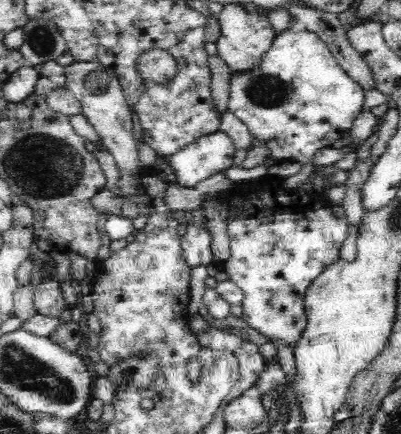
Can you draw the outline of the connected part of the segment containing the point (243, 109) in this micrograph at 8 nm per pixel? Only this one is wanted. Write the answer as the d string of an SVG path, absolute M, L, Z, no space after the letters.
M294 26L285 28L284 31L280 31L275 35L274 39L272 39L272 47L266 51L262 62L255 69L252 69L250 72L245 72L244 74L232 74L230 83L230 99L227 109L234 113L240 121L244 121L244 123L248 125L253 139L260 139L266 142L266 145L270 148L272 159L282 159L282 161L284 161L284 159L286 159L286 161L296 159L298 163L308 163L310 159L314 157L316 151L320 151L322 147L331 147L335 141L338 141L338 139L350 133L352 123L354 123L357 115L363 111L362 105L364 105L364 100L366 99L365 90L360 87L356 81L353 81L344 69L341 69L338 60L332 56L329 47L319 38L319 35L308 29L302 29L302 31L300 31Z

